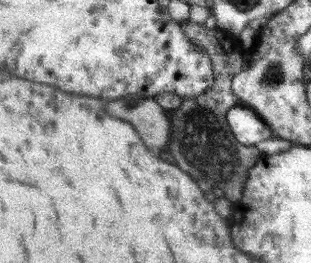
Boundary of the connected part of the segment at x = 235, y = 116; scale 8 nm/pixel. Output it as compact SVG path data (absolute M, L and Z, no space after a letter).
M232 107L232 110L227 112L227 121L236 138L245 145L252 146L264 142L270 136L276 138L271 127L249 107Z

